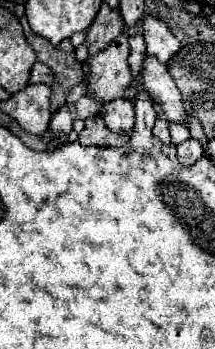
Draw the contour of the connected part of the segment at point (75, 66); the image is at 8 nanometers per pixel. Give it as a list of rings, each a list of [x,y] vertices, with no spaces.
[[[26,16],[20,18],[20,24],[24,28],[28,44],[38,54],[38,62],[50,66],[52,72],[54,72],[54,82],[52,82],[52,94],[50,97],[50,110],[53,114],[60,106],[66,103],[68,90],[83,81],[82,64],[76,60],[74,46],[72,46],[70,40],[62,40],[58,46],[54,46],[48,40],[44,40],[42,36],[38,36],[38,34],[34,34],[30,30]]]

